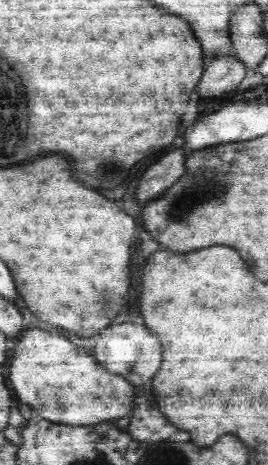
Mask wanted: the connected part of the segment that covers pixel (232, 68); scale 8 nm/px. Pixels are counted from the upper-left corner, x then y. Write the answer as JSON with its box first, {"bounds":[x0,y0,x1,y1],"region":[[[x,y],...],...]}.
{"bounds":[197,55,247,100],"region":[[[217,55],[203,71],[197,94],[199,100],[227,94],[245,78],[247,68],[234,55]]]}

